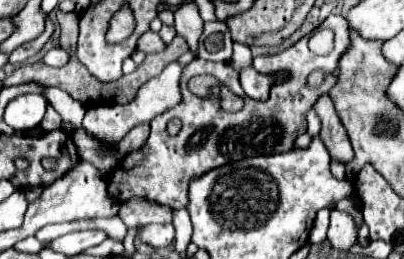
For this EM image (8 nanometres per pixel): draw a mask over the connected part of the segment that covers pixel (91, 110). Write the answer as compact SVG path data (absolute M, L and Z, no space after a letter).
M174 61L158 77L154 77L146 85L142 85L132 103L88 107L82 127L86 129L86 133L92 139L96 139L100 143L98 155L114 155L114 159L118 159L118 162L122 161L124 155L118 151L118 143L124 139L124 135L132 127L136 127L138 123L144 123L144 121L152 121L156 115L162 115L166 109L172 109L174 105L180 105L182 103L182 93L180 93L180 75L182 75L182 71L184 71L184 65Z

